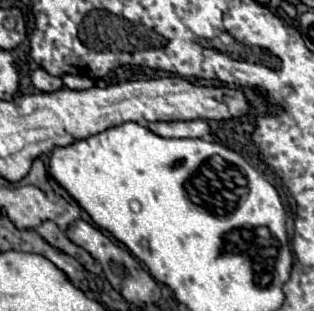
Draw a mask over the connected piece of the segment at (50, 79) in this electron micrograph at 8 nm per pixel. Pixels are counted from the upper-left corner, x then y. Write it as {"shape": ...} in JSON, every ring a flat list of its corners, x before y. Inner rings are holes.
{"shape":[[37,68,37,70,31,72,31,82,33,82,33,86,35,86,37,90,41,90,41,92,53,92,53,90,63,88,61,78,47,74,43,68]]}

